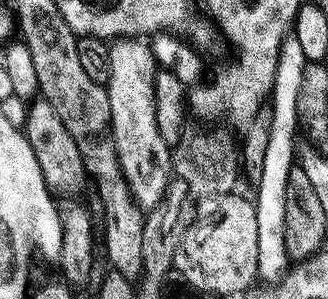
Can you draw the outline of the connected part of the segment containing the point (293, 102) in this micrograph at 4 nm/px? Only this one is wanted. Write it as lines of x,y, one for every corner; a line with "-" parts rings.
287,33
282,38
282,50
278,53
278,64
276,65
276,77
274,78
274,89
272,92
273,115
271,117
272,130
269,133
267,156
264,157
264,170
261,173
261,181
256,184
256,197
254,203
257,209
257,241
259,242
258,276
266,283
274,283
280,279
285,267
287,266
288,254
285,245
285,207
286,207
286,185
288,173
295,162
294,157
294,135
296,133
296,125
299,126
300,118
298,114
298,102
300,101
300,85
301,77
304,74
306,58
303,51
300,50
300,41
296,41
296,37
292,33

